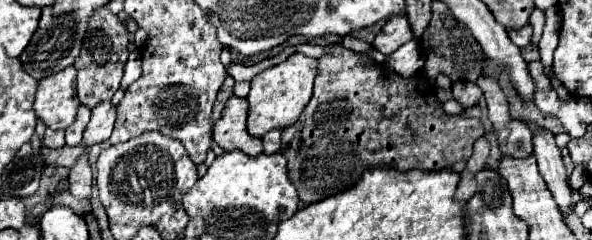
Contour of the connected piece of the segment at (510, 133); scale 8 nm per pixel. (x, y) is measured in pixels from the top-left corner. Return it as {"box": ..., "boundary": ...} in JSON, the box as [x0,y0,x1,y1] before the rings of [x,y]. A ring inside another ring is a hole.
{"box":[478,75,532,159],"boundary":[[[482,75],[478,79],[478,87],[484,91],[488,111],[490,111],[490,121],[496,129],[502,155],[512,155],[518,159],[528,157],[532,153],[532,133],[526,123],[510,117],[506,97],[498,81]]]}

